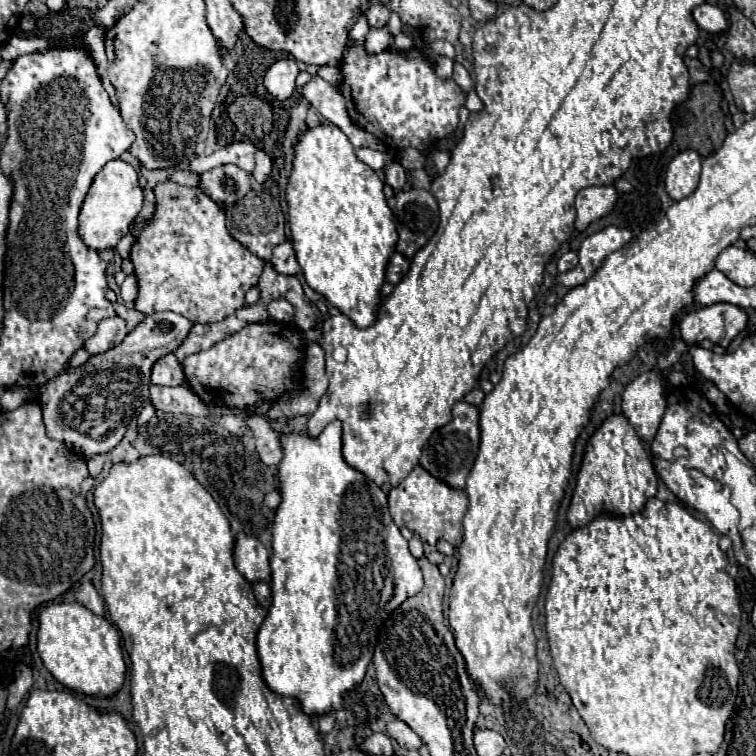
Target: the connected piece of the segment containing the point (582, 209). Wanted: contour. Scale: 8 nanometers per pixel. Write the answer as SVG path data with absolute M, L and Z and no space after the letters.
M601 185L601 187L587 187L577 193L575 207L577 207L577 221L575 227L583 231L589 223L605 217L617 201L615 185Z

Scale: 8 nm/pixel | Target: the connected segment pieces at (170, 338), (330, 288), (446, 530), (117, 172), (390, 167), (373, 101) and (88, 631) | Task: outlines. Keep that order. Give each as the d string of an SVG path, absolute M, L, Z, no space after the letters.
M159 311L147 315L127 337L105 353L91 355L89 361L77 369L53 377L43 393L43 423L47 437L61 441L83 459L109 453L125 435L129 421L149 399L151 367L157 359L173 353L193 327L183 315Z
M319 125L307 129L295 147L293 171L287 185L289 203L289 227L291 241L295 245L299 267L307 285L321 293L331 305L347 315L355 327L367 329L377 321L377 309L381 305L381 287L385 283L385 269L395 253L397 229L393 225L393 213L385 201L383 181L371 167L355 157L355 149L347 135L335 125Z
M417 465L401 483L399 487L388 493L388 509L395 524L407 527L409 531L417 533L429 545L435 545L439 539L449 541L451 545L459 547L463 541L463 515L467 511L469 499L463 489L453 489L447 483L439 481L431 473L427 473L421 465Z
M113 159L97 173L83 201L77 233L89 249L95 251L113 249L119 243L119 239L131 231L131 225L139 215L141 207L143 207L143 189L139 187L137 171L129 163L121 159Z
M395 159L389 161L387 167L385 167L385 183L391 185L395 191L397 191L397 189L403 189L403 185L407 183L407 179L405 179L405 169L403 169L401 163L397 163Z
M357 43L345 49L341 75L341 93L357 113L351 121L393 149L417 147L427 151L429 143L447 137L459 125L459 107L465 103L459 85L453 79L439 79L433 65L415 49L387 49L379 55L367 55L363 43Z
M51 603L41 609L37 651L47 671L71 691L113 697L123 687L125 661L117 627L79 603Z

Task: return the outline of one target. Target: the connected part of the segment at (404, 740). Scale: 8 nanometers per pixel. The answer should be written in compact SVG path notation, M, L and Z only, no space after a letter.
M399 719L387 723L387 735L393 737L405 749L419 749L421 747L421 737L407 723L403 723Z

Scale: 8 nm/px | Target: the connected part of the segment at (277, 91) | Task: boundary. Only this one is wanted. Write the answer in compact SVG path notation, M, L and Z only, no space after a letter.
M283 59L271 65L265 73L265 87L277 99L289 99L295 91L295 79L299 75L299 67L295 59Z

